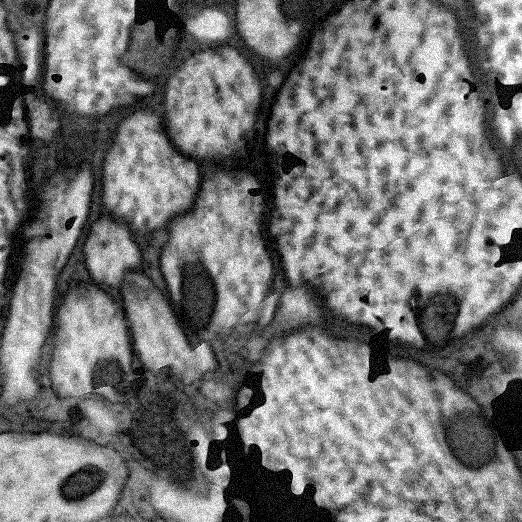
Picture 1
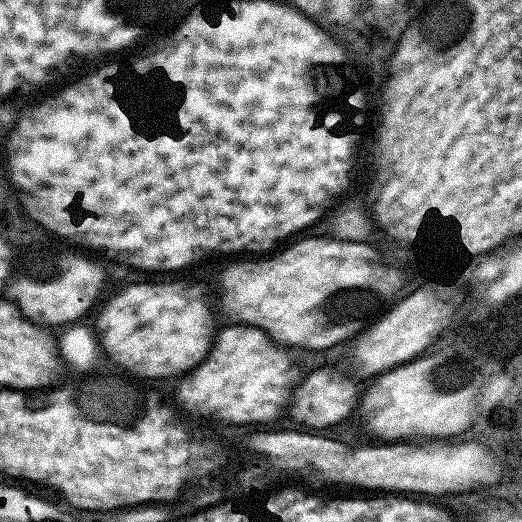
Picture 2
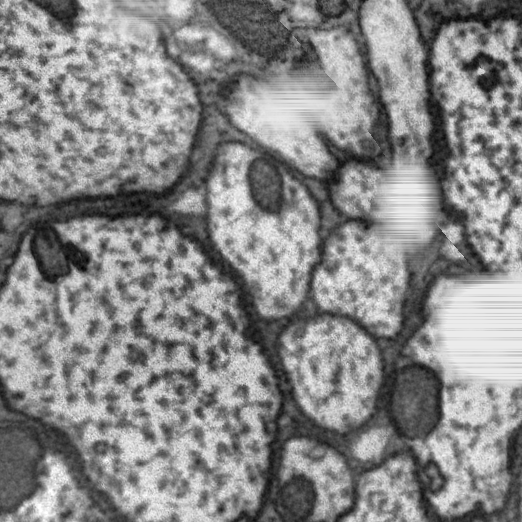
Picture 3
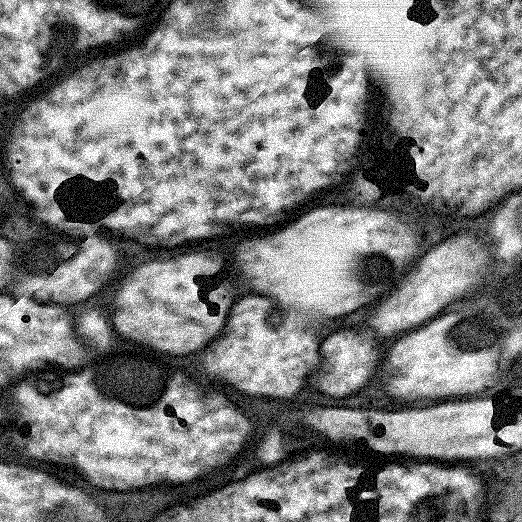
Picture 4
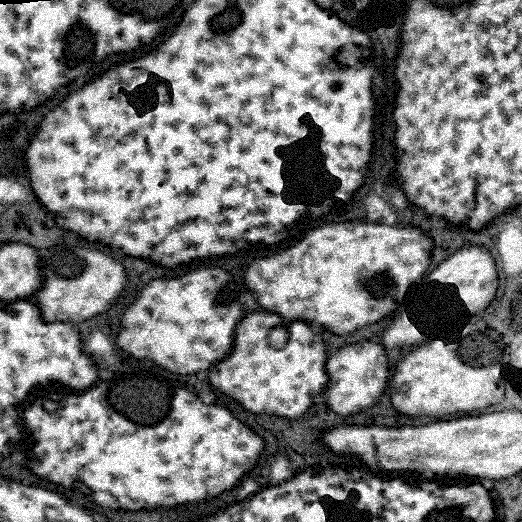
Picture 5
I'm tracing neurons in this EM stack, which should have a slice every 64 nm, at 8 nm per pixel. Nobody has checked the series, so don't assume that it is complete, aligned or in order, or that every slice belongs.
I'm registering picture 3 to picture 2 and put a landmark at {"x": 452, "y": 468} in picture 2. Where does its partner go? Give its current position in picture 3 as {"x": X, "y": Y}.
{"x": 394, "y": 43}

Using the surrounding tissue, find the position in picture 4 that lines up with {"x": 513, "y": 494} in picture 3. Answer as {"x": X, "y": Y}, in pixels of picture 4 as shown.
{"x": 17, "y": 461}

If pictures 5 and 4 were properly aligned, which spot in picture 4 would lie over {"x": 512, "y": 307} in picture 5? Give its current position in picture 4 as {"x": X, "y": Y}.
{"x": 509, "y": 290}

